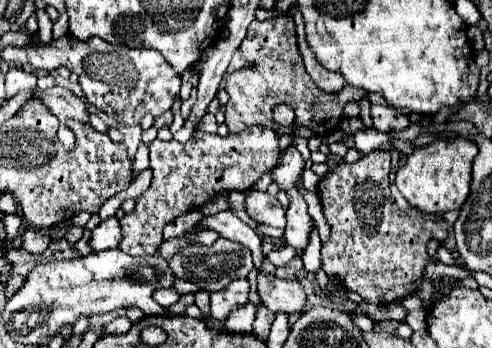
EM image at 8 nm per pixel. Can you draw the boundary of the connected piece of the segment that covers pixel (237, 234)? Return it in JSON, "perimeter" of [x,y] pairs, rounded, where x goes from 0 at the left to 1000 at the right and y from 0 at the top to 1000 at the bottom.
{"perimeter":[[[449,606],[449,612],[441,612],[441,618],[425,618],[425,624],[417,624],[417,629],[409,635],[409,647],[441,664],[445,675],[453,675],[453,681],[461,681],[461,687],[470,687],[470,693],[482,693],[482,698],[506,710],[510,727],[514,727],[514,756],[518,756],[522,773],[526,773],[530,756],[539,750],[539,733],[535,733],[535,721],[530,721],[530,704],[535,704],[530,681],[518,670],[518,658],[510,658],[506,647],[498,647],[498,641],[494,641],[486,624],[478,624],[470,606]]]}

